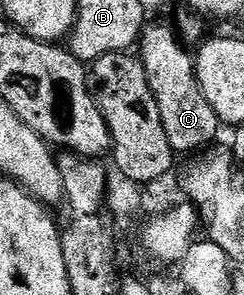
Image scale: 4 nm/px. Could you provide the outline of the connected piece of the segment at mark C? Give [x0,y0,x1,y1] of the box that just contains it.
[140,22,220,153]

